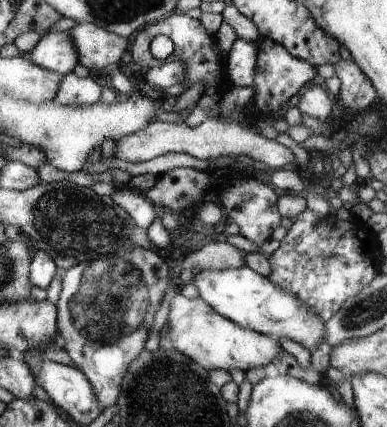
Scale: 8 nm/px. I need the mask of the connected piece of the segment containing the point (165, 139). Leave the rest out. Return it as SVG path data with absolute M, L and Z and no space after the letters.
M239 114L228 119L218 119L214 115L209 115L196 128L190 128L186 123L151 122L143 131L117 140L114 157L129 163L141 163L169 152L189 154L203 161L221 155L247 155L254 161L262 161L265 165L269 165L272 171L293 168L296 164L293 152L289 148L279 142L268 140Z

